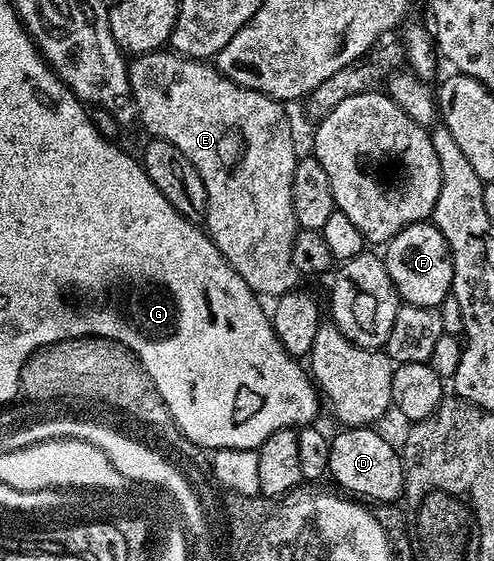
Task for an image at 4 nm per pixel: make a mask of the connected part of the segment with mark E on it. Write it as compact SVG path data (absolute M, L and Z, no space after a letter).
M169 48L138 54L128 63L128 68L130 92L139 122L150 130L152 137L175 144L175 148L195 164L195 172L199 172L199 180L203 180L207 192L203 226L227 264L243 276L258 296L280 296L298 289L299 275L291 260L291 244L299 229L293 207L293 181L299 151L293 147L293 126L285 111L288 109L276 98L227 80L216 65L187 58Z

